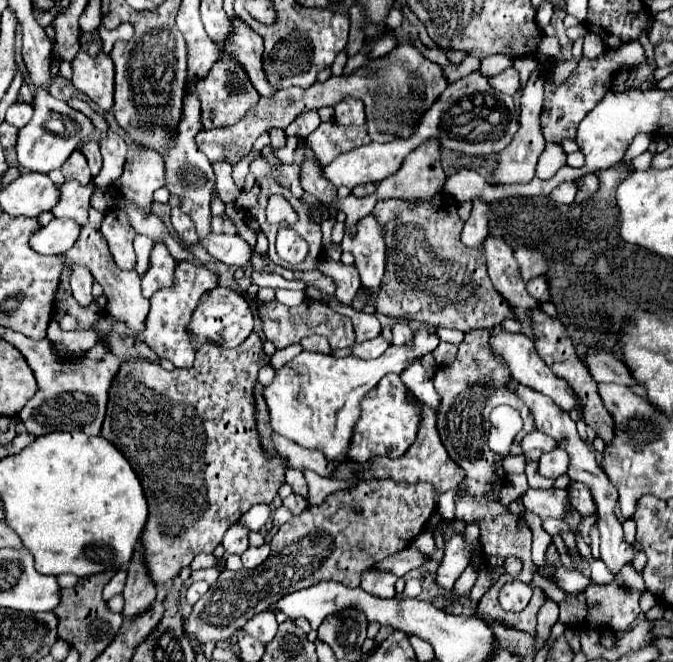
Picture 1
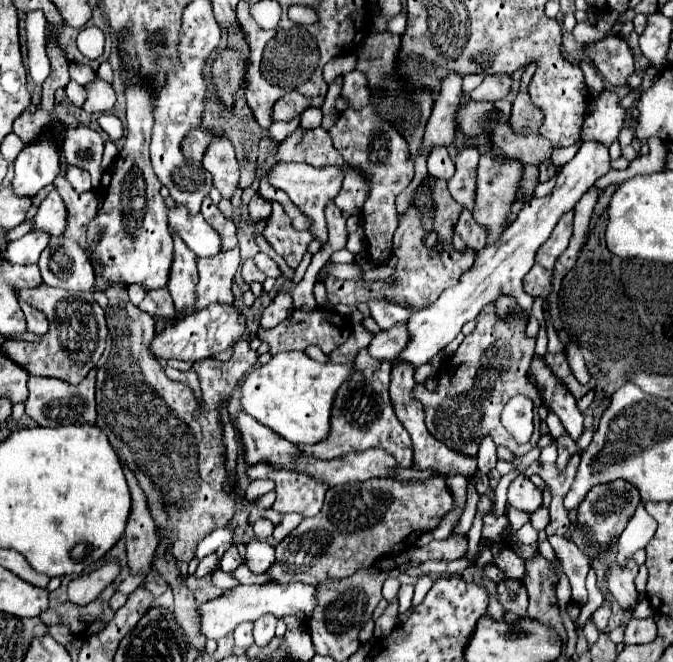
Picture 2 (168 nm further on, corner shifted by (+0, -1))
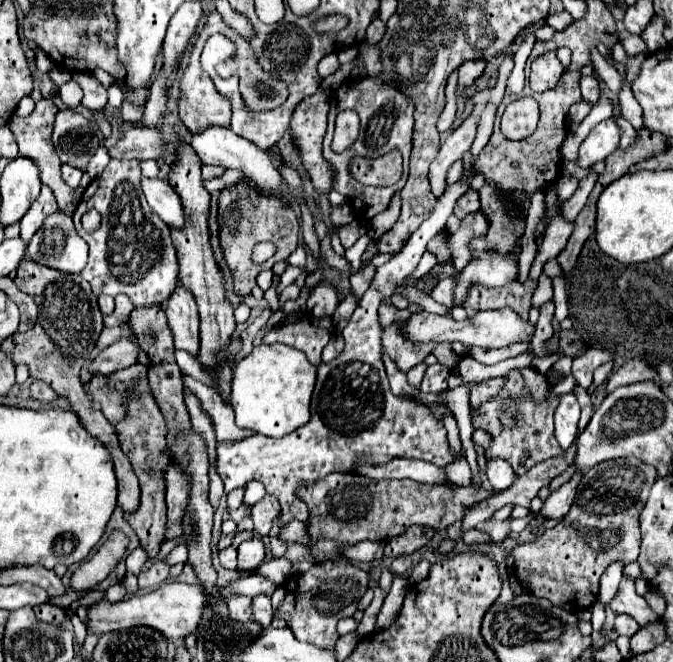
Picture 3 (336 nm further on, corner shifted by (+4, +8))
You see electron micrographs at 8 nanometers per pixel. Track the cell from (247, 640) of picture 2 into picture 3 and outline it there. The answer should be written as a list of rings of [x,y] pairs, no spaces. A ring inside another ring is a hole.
[[[231,597],[231,601],[227,603],[229,607],[229,617],[233,621],[241,621],[247,623],[251,619],[251,597]]]

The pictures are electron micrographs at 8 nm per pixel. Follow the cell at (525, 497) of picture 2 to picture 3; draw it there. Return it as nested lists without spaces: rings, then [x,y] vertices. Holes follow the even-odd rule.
[[[493,459],[487,463],[487,477],[489,477],[489,483],[493,485],[493,489],[501,491],[501,489],[509,489],[513,485],[515,471],[511,469],[511,465],[507,465],[507,461]]]

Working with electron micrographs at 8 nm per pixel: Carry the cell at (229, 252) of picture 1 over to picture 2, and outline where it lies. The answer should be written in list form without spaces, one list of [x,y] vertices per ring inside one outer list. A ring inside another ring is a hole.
[[[173,204],[167,208],[167,224],[173,236],[179,236],[187,248],[191,248],[199,258],[215,256],[221,252],[219,234],[203,220],[201,214],[189,214],[187,206]]]

